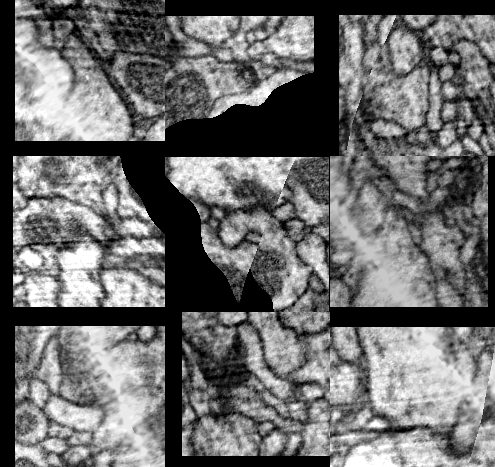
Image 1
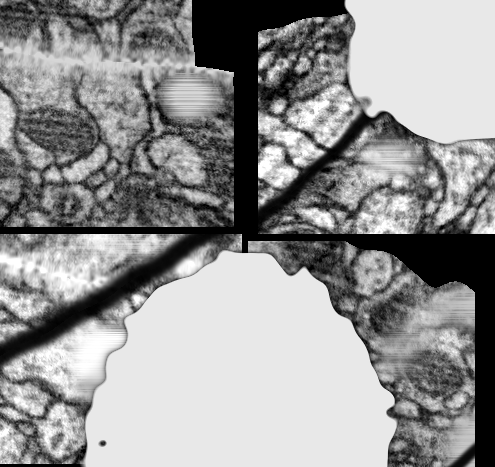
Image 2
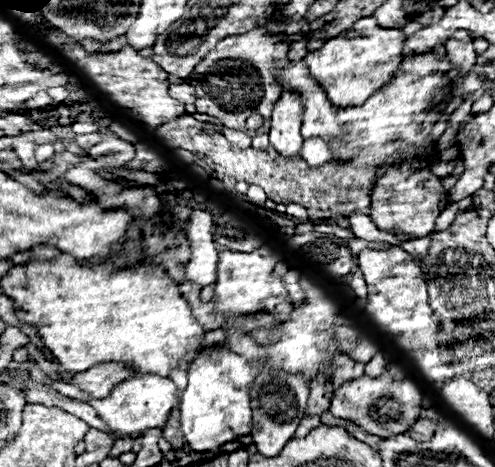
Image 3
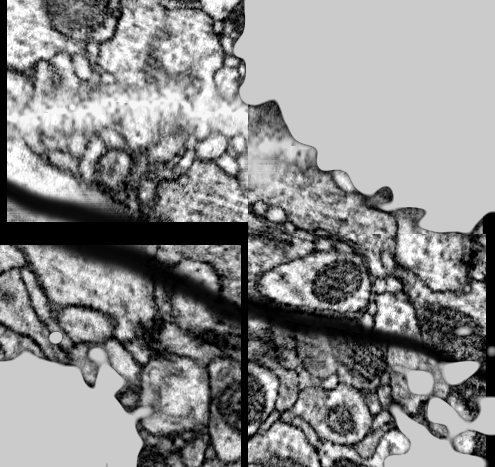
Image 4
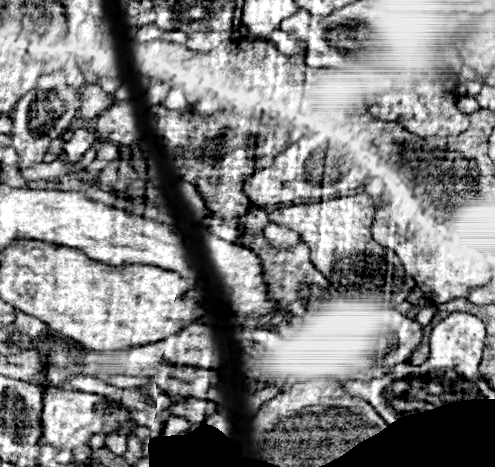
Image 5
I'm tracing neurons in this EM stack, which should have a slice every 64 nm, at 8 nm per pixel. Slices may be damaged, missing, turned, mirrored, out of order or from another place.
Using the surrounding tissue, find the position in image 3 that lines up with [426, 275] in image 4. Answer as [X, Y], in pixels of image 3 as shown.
[411, 224]

